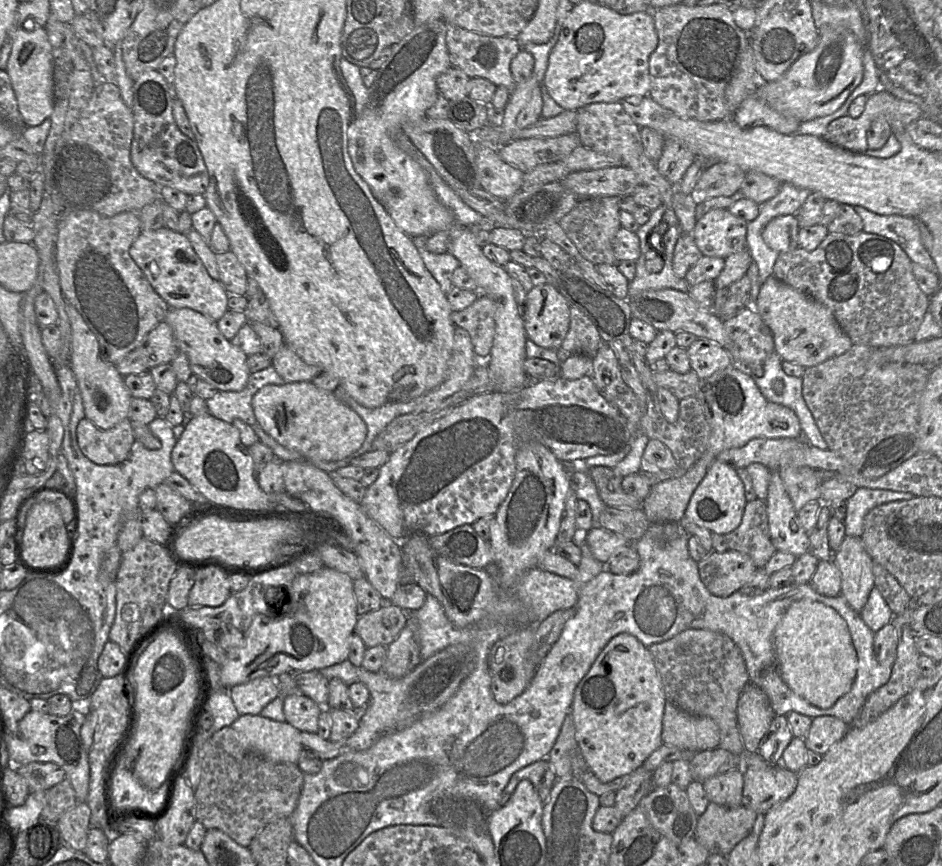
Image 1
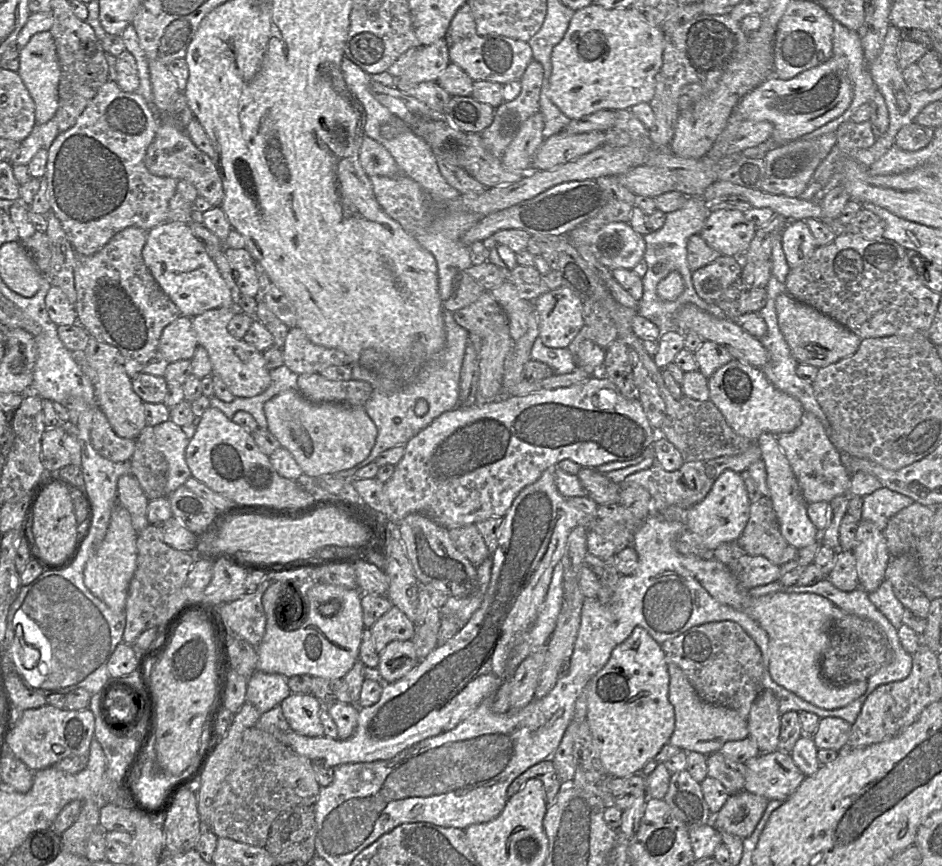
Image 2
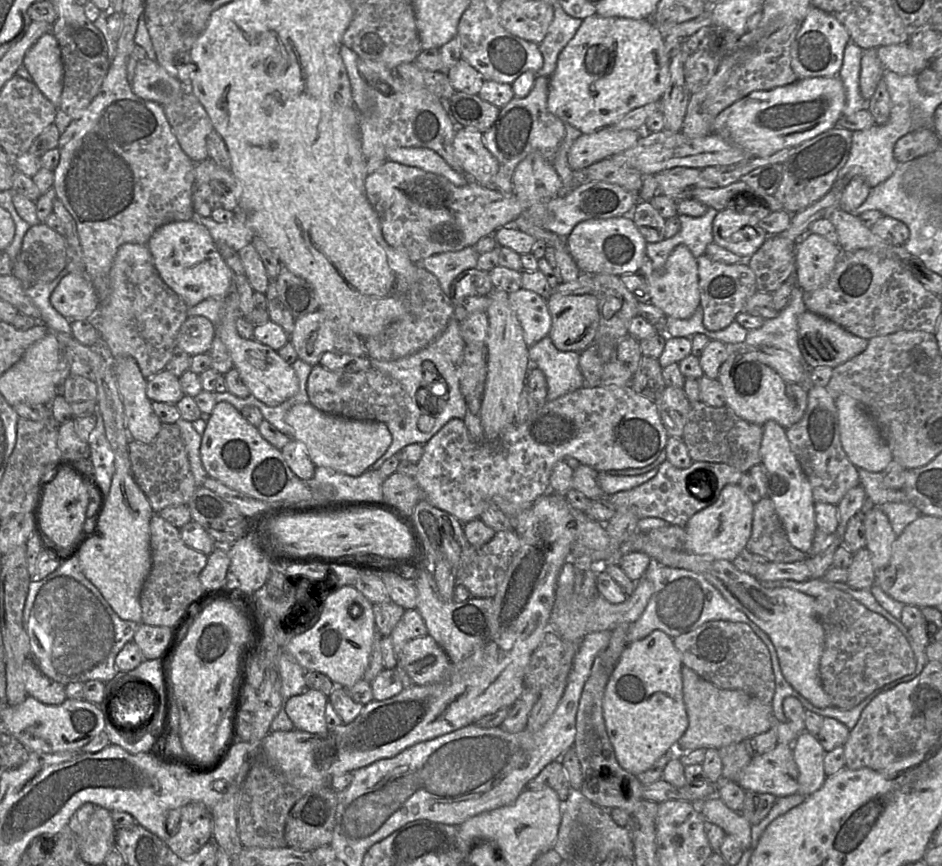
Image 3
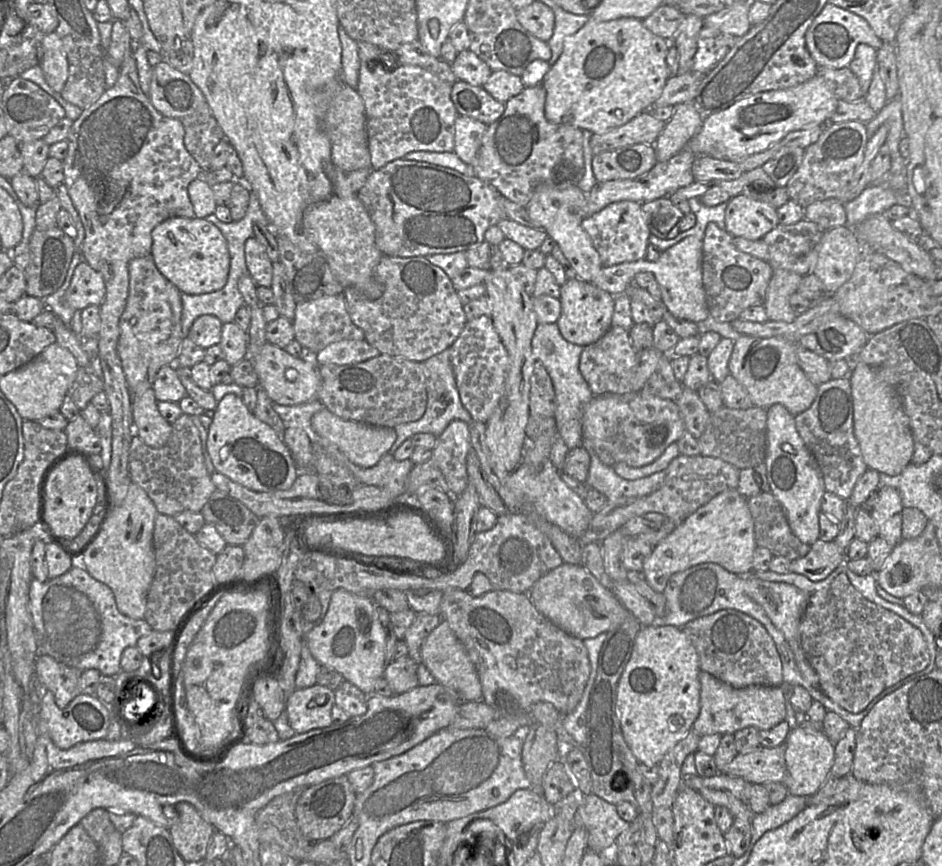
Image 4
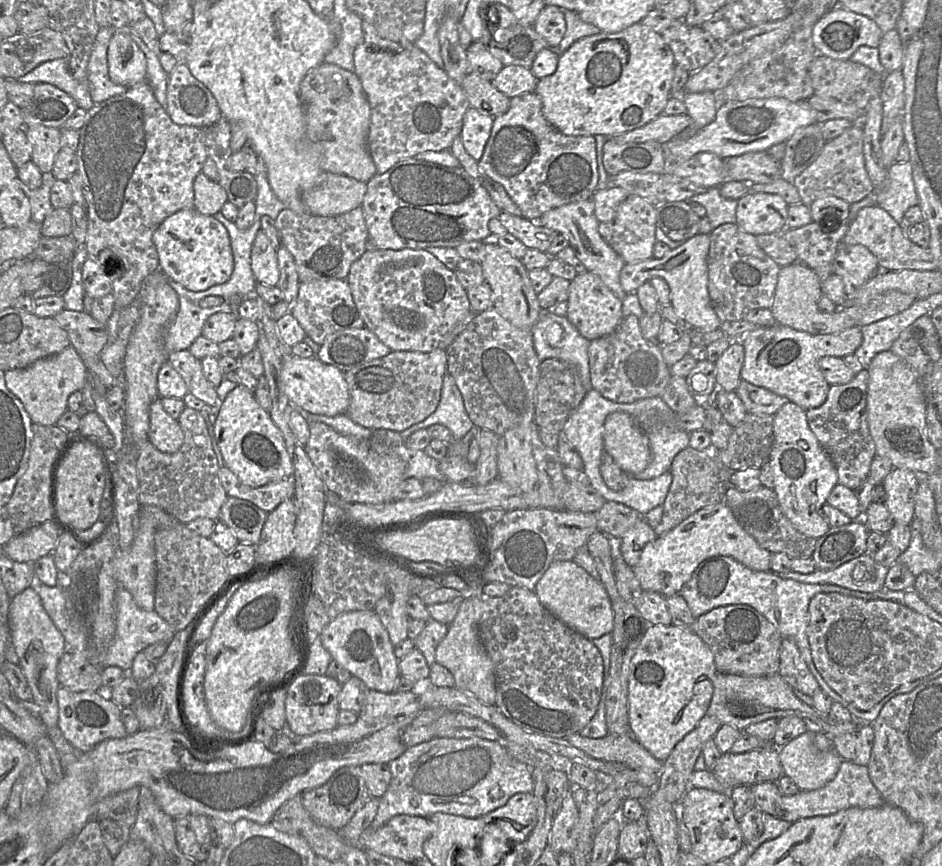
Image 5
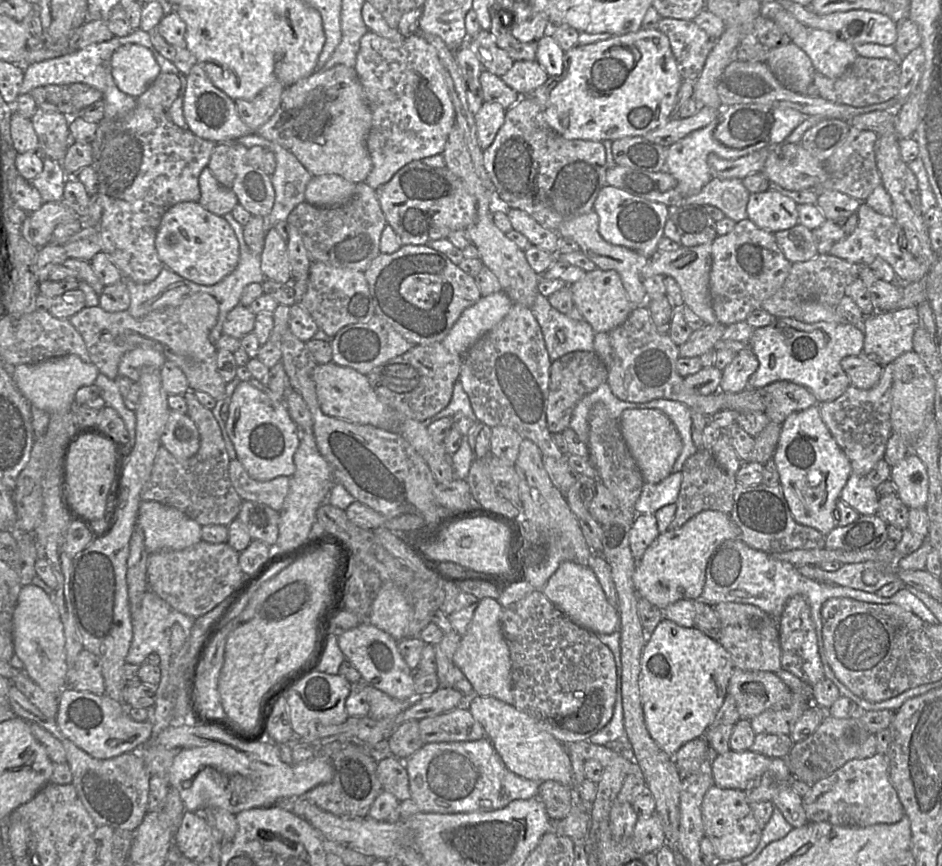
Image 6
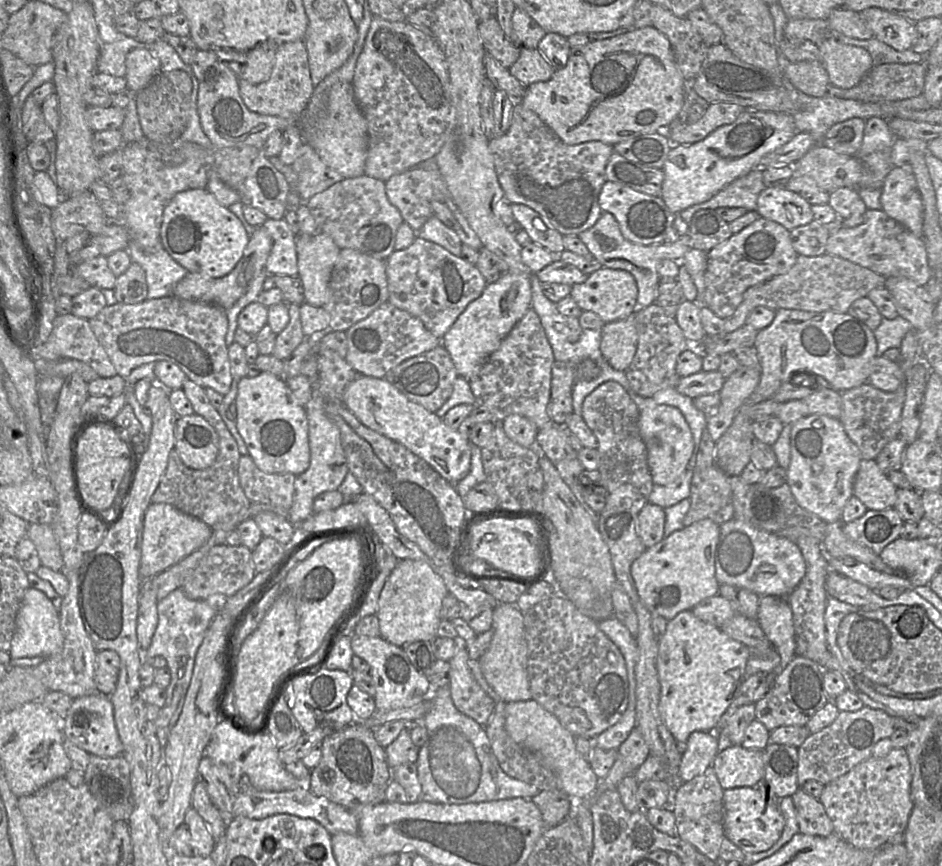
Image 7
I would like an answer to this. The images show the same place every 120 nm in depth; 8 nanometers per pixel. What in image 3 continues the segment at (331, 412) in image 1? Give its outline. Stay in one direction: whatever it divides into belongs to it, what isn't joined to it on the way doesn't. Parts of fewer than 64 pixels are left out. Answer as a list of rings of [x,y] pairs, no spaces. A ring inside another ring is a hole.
[[[312,404],[294,405],[285,422],[293,429],[291,438],[303,442],[315,467],[327,467],[348,475],[364,473],[382,456],[392,436],[386,424],[375,420],[358,420],[325,413]]]

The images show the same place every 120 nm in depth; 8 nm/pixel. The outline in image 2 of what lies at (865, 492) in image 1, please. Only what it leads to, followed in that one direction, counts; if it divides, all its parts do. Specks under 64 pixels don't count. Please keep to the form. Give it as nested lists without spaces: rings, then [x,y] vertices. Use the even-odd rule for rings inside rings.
[[[883,487],[863,497],[861,519],[874,523],[883,531],[891,517],[913,502],[907,496]]]

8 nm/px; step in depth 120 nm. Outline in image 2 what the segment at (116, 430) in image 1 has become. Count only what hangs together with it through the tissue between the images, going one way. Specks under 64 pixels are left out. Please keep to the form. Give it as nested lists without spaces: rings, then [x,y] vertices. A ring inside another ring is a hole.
[[[100,409],[95,410],[92,418],[90,442],[100,456],[112,462],[130,460],[136,443],[135,439],[118,436]]]

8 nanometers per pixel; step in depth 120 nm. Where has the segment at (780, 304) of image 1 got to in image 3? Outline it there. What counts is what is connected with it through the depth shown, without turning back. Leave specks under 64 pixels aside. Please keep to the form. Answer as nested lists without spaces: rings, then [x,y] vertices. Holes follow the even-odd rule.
[[[808,310],[797,318],[797,336],[798,347],[806,366],[810,369],[819,366],[838,367],[864,352],[869,342],[869,340],[852,334],[832,320]]]

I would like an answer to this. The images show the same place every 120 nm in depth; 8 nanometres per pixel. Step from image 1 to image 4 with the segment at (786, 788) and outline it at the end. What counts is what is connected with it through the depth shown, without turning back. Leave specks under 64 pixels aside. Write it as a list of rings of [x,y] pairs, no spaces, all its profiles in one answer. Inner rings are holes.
[[[783,743],[773,748],[759,746],[747,754],[737,754],[722,773],[752,784],[783,783],[786,774],[785,749]]]

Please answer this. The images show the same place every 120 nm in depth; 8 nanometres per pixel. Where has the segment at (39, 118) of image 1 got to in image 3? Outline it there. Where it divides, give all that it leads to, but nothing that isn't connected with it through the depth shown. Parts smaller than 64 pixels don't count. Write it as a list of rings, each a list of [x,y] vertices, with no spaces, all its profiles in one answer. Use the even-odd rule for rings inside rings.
[[[51,32],[41,35],[26,52],[23,65],[32,82],[56,107],[59,107],[63,84],[63,65],[58,42]]]

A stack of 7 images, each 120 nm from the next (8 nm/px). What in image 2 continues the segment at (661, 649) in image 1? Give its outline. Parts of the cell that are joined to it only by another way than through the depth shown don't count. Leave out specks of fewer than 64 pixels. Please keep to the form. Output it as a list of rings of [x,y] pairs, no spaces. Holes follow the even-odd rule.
[[[728,620],[704,623],[660,645],[667,661],[682,669],[703,701],[732,708],[742,717],[747,718],[752,704],[764,689],[762,684],[764,661],[758,645],[738,623]]]

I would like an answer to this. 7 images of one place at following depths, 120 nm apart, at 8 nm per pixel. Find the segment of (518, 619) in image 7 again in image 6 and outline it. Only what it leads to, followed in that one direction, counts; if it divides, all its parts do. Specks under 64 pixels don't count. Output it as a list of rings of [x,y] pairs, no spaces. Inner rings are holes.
[[[486,597],[478,601],[472,621],[454,653],[453,662],[471,683],[476,695],[493,697],[513,705],[510,651],[500,625],[502,611],[503,607],[495,599]]]

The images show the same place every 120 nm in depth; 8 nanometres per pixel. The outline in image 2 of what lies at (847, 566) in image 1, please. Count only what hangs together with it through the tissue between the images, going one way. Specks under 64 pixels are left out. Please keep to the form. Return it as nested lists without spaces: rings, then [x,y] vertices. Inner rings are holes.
[[[861,520],[852,552],[856,559],[859,588],[870,594],[883,581],[891,561],[883,532],[874,523]]]

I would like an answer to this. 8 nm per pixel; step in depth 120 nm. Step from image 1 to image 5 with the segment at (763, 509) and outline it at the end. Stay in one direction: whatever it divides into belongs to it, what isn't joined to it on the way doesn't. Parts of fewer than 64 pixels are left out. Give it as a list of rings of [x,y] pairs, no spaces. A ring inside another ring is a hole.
[[[735,486],[726,493],[725,503],[732,511],[741,527],[750,534],[757,543],[771,553],[784,553],[791,558],[809,558],[812,556],[817,539],[806,536],[795,529],[785,516],[773,489],[760,486],[750,491],[741,491]]]

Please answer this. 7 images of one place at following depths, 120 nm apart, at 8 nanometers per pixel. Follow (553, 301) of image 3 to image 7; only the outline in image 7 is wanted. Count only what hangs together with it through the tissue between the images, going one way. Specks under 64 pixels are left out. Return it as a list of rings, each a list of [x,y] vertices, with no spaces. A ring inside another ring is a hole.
[[[602,267],[587,276],[582,283],[571,286],[570,297],[582,309],[596,313],[604,323],[622,320],[637,308],[638,288],[634,277],[626,270]]]

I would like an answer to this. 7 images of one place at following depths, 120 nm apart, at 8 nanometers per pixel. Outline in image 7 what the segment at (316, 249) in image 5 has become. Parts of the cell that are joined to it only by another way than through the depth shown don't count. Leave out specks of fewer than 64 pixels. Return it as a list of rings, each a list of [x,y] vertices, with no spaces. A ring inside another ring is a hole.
[[[363,174],[356,178],[343,179],[304,202],[313,215],[318,229],[330,236],[341,250],[354,249],[377,259],[387,259],[395,251],[396,233],[404,220],[399,210],[389,202],[385,182]]]

